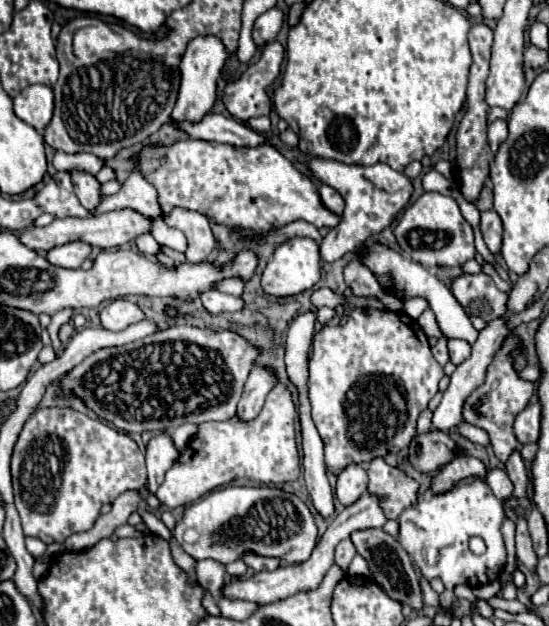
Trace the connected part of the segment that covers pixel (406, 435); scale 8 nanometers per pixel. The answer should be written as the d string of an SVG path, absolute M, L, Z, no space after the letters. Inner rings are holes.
M362 306L362 308L352 308L348 322L344 326L336 326L336 324L326 324L322 326L322 330L316 334L314 342L312 342L312 356L310 356L310 382L308 382L308 392L310 392L310 404L312 404L312 418L314 424L320 432L320 438L324 442L324 458L326 458L326 466L338 474L342 468L346 468L346 464L362 464L362 462L370 462L374 456L386 456L388 452L400 452L404 450L410 440L416 436L416 418L418 414L428 406L428 402L434 398L434 394L438 392L438 382L444 376L444 368L434 360L432 350L428 346L426 336L422 334L422 330L418 328L418 324L414 322L414 330L412 326L406 322L406 314L404 312L390 312L390 310L376 310L372 306Z

